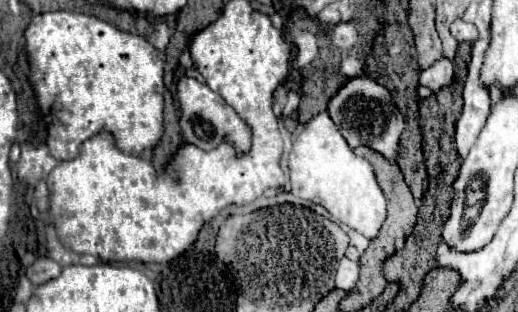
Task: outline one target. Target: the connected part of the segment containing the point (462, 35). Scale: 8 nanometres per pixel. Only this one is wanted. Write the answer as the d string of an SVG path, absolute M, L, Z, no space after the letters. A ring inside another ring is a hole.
M457 19L457 21L453 21L453 25L451 25L451 35L453 35L457 41L473 43L479 33L477 33L477 27L473 27L473 23L465 23L463 19Z

